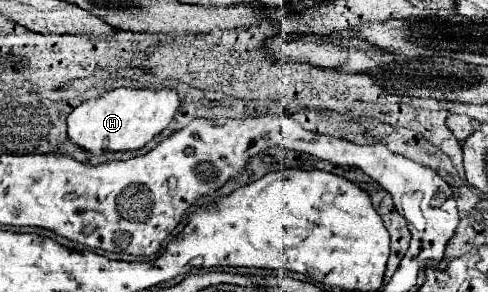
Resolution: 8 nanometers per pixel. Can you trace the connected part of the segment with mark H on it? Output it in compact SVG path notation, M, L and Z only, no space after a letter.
M117 87L103 91L99 97L87 99L77 105L67 117L69 139L97 155L97 151L127 151L145 147L155 135L159 135L179 109L179 95L175 89L135 89Z

